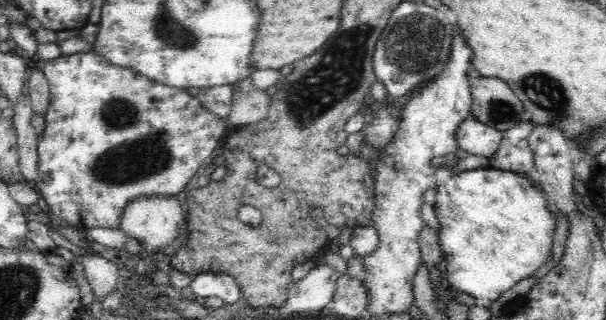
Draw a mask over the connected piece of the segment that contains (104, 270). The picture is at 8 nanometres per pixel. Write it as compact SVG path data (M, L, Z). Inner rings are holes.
M86 246L84 254L79 255L78 260L82 264L86 279L90 282L93 295L105 298L116 287L116 277L122 271L121 268L116 261L108 260Z

